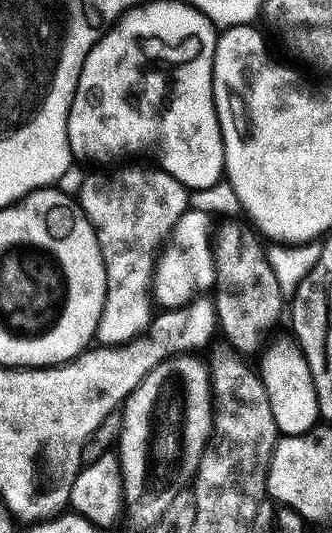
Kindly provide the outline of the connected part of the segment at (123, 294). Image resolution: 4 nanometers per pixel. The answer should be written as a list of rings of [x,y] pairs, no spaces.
[[[123,167],[120,171],[109,172],[108,175],[87,175],[79,187],[79,195],[77,194],[79,208],[97,233],[105,265],[107,292],[99,328],[95,330],[95,339],[103,345],[127,344],[148,330],[153,318],[151,303],[153,304],[153,280],[157,266],[155,254],[158,253],[159,246],[161,251],[164,244],[172,238],[178,219],[189,208],[188,188],[178,183],[167,171],[151,167]]]

